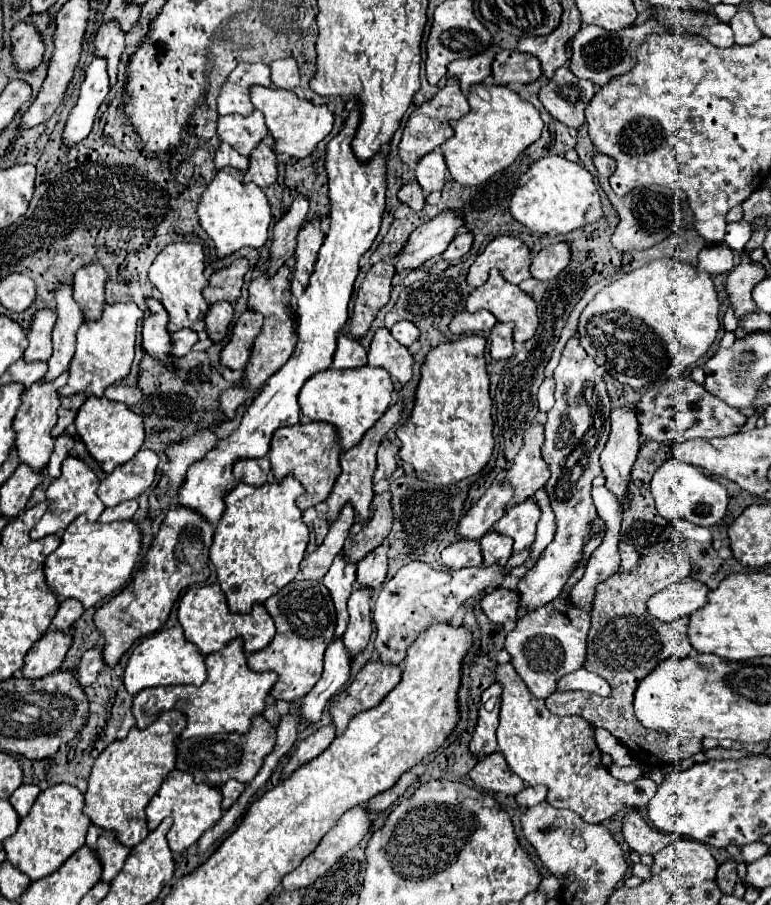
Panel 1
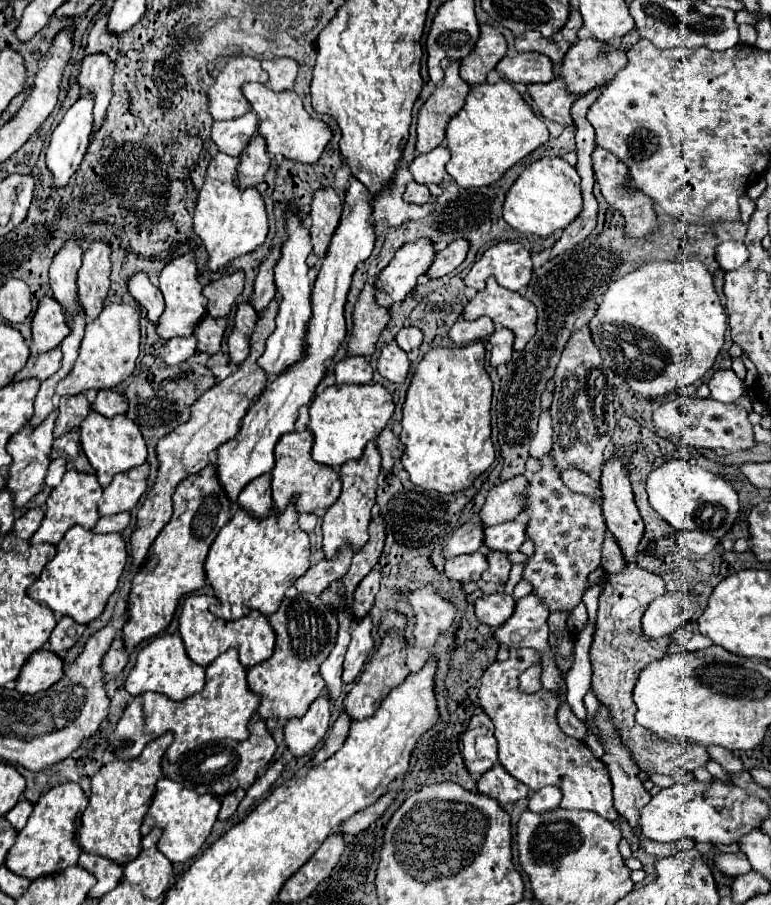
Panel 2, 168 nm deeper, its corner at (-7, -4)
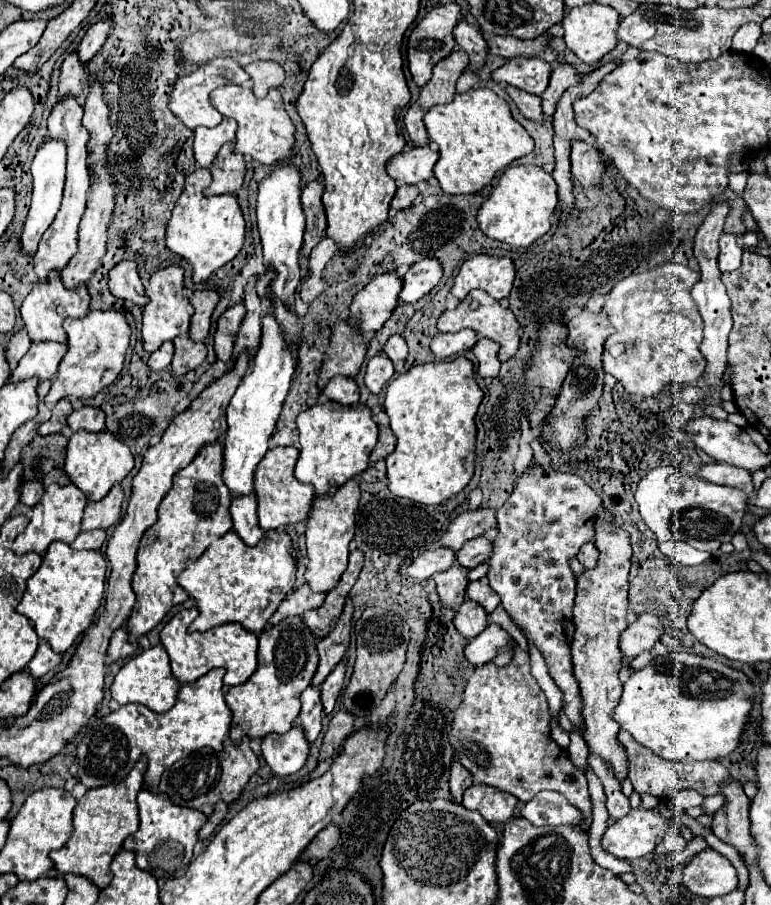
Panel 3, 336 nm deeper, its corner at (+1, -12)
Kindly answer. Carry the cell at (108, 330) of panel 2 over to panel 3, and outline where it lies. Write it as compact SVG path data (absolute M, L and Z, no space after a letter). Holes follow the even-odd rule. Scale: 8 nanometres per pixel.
M90 311L82 319L66 319L64 329L68 335L68 351L60 361L58 373L52 379L52 387L46 395L46 403L54 405L62 397L88 399L104 387L112 385L122 371L124 355L130 345L130 325L120 311Z

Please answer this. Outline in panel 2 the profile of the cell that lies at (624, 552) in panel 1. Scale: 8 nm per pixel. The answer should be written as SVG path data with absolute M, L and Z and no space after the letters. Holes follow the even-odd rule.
M606 535L604 541L604 549L602 549L602 567L606 569L606 573L620 573L628 567L620 545L616 543L616 539L612 535Z

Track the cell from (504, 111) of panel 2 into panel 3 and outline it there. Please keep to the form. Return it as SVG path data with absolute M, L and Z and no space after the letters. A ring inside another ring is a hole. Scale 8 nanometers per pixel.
M470 89L466 93L458 93L450 103L446 105L434 105L424 115L424 125L428 129L430 139L438 145L438 161L434 165L434 175L440 181L440 187L444 193L476 193L484 185L492 181L496 171L506 169L514 159L524 157L532 151L532 137L524 127L512 117L508 103L498 97L492 89Z

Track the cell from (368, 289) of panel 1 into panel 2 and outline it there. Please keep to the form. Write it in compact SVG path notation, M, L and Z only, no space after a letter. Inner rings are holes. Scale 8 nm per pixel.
M374 281L366 283L354 307L354 327L348 339L348 355L364 355L370 359L370 355L374 353L374 345L388 321L390 309L376 303Z

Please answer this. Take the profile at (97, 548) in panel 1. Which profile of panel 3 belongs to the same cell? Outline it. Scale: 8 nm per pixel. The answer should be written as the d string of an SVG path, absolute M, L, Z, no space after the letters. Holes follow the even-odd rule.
M54 541L46 551L40 569L28 579L26 593L16 611L30 619L36 635L44 639L52 651L62 655L76 637L90 627L104 595L104 579L106 559L100 551L76 551L66 543Z

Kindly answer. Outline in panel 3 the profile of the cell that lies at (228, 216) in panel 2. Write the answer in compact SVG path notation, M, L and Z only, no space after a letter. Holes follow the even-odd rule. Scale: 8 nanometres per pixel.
M202 167L186 177L184 190L182 195L176 199L176 205L172 209L172 217L166 227L166 247L192 265L192 269L194 269L192 281L194 283L206 281L216 269L220 269L222 265L232 261L244 243L244 217L242 217L242 211L240 211L236 199L232 195L204 195L210 181L212 181L210 171L202 169Z

